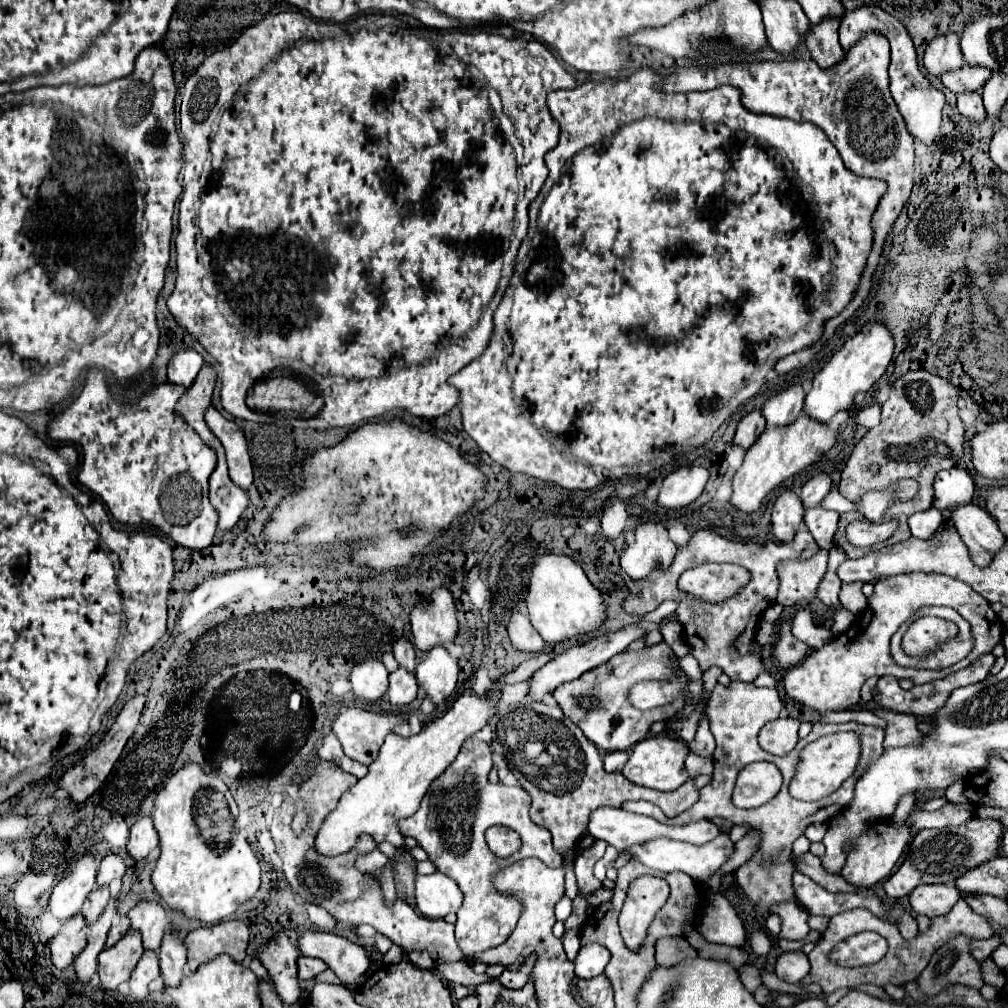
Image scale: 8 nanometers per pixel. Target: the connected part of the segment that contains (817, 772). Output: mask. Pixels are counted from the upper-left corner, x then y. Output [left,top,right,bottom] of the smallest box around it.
[789,732,859,800]

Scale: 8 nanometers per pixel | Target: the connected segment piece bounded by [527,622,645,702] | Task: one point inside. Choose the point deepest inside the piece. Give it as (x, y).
(572, 663)

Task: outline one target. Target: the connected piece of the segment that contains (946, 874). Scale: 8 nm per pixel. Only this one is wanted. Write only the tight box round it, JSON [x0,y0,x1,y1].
[883,818,1003,898]

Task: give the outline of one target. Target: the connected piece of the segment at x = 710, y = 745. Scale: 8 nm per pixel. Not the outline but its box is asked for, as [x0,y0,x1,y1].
[688,708,715,758]

